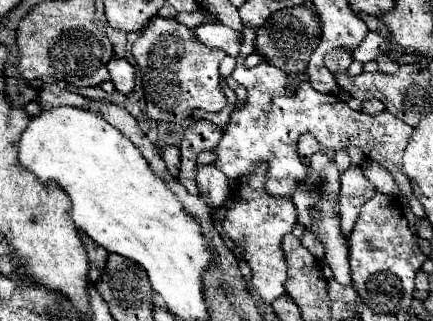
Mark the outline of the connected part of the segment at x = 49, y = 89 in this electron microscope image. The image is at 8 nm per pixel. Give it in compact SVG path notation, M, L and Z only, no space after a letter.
M56 83L52 85L46 85L40 89L40 97L36 101L42 109L52 109L52 107L64 107L64 105L70 105L70 107L84 107L84 109L90 109L90 99L82 97L82 95L76 95L72 91L66 91L66 89L60 89Z

